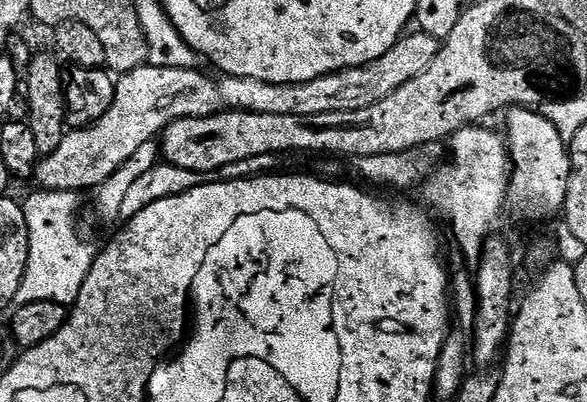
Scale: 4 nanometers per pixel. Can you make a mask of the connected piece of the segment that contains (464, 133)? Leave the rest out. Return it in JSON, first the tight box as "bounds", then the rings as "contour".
{"bounds":[432,125,510,261],"contour":[[[473,125],[463,127],[457,131],[450,140],[450,157],[452,163],[448,163],[432,179],[432,187],[440,198],[440,203],[448,213],[448,219],[452,222],[452,231],[456,234],[455,246],[463,252],[468,261],[479,260],[484,254],[484,248],[489,242],[488,234],[492,226],[500,219],[500,214],[505,214],[508,201],[508,188],[510,186],[510,147],[504,144],[504,139],[496,131],[484,127],[488,125]]]}

